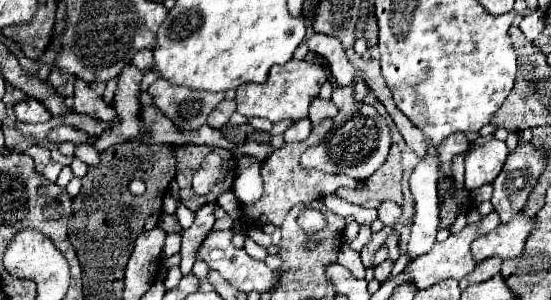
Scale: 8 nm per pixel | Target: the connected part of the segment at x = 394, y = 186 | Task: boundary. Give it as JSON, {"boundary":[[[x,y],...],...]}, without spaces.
{"boundary":[[[396,143],[390,147],[386,163],[366,179],[366,189],[348,189],[342,187],[336,191],[338,197],[360,205],[360,207],[378,207],[384,201],[394,201],[398,205],[404,203],[402,193],[402,163],[400,163],[400,149]]]}

